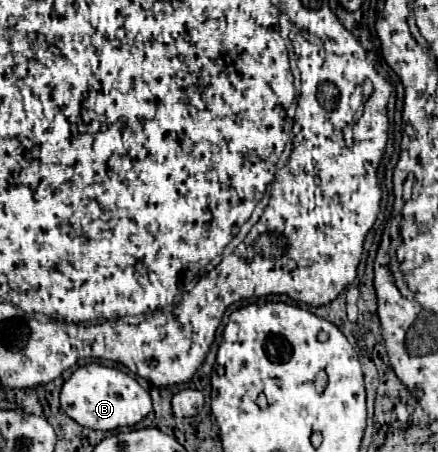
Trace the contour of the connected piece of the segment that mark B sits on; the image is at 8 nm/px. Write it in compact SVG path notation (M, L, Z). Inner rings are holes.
M102 364L80 366L62 386L62 410L80 426L110 432L116 428L130 428L152 412L150 394L128 374Z

